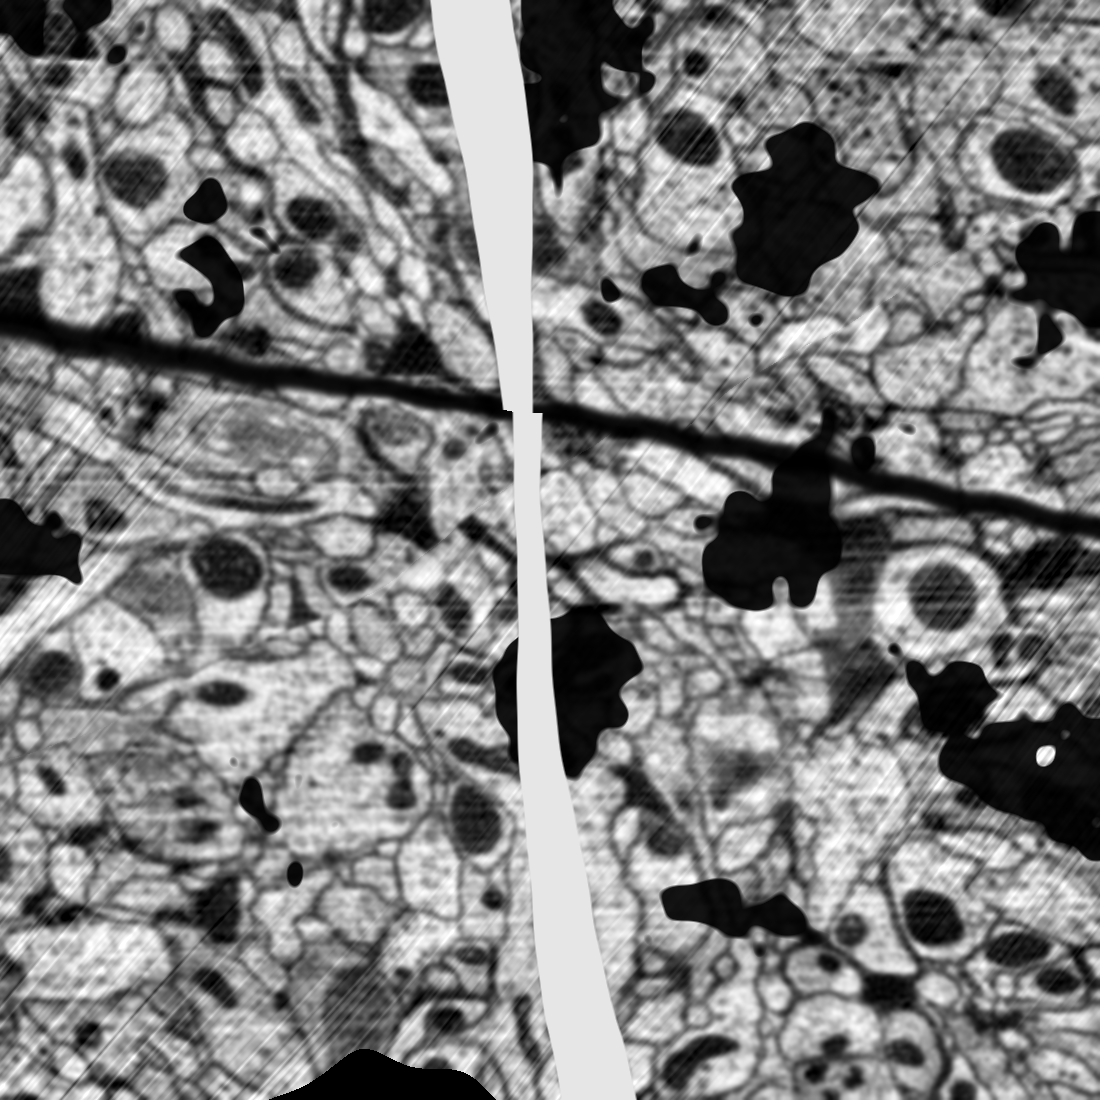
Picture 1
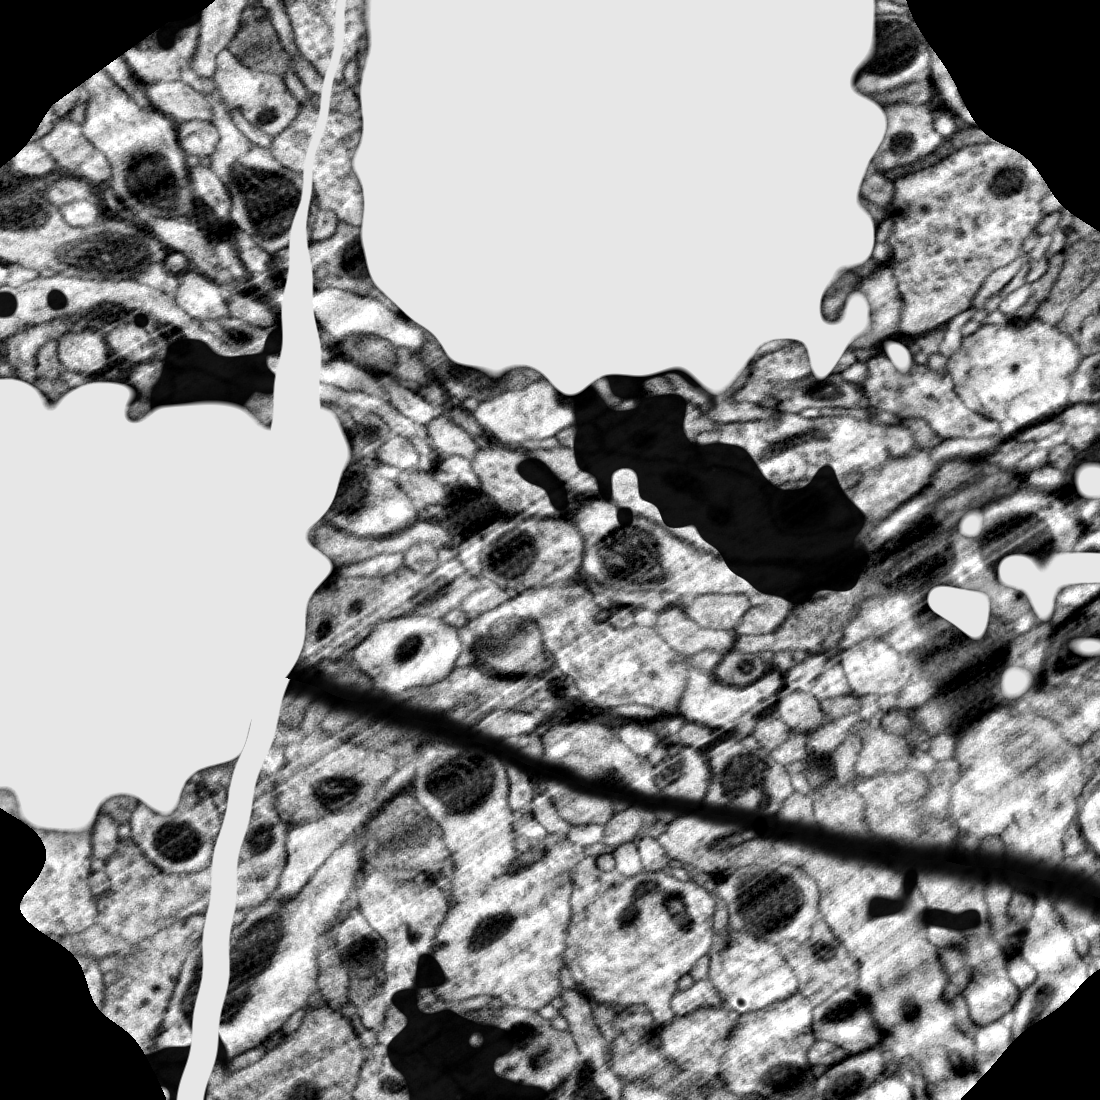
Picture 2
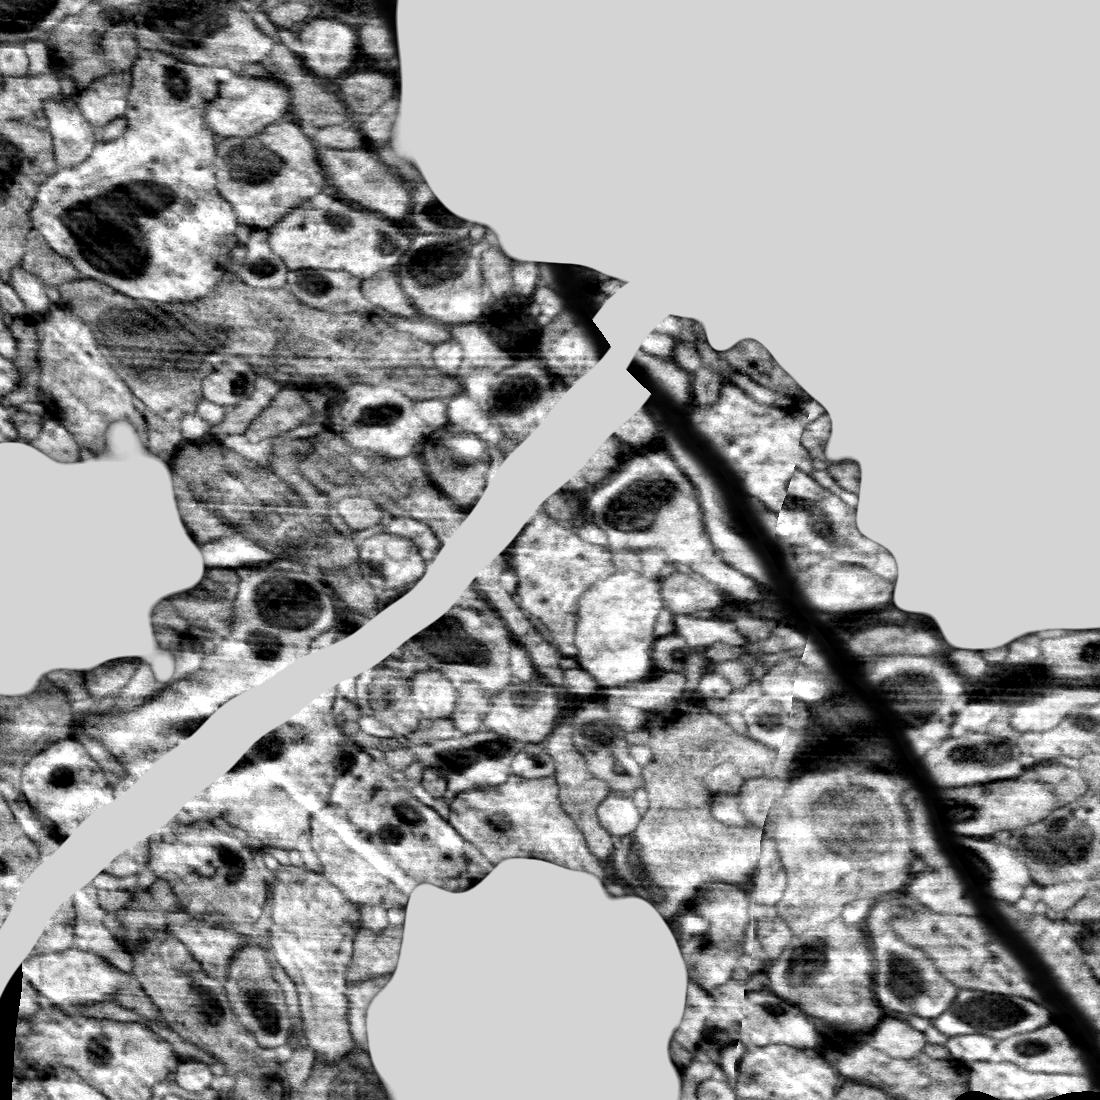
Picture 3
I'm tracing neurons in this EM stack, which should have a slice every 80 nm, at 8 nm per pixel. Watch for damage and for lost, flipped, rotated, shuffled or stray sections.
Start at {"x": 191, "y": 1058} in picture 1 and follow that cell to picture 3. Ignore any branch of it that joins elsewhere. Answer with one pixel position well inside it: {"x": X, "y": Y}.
{"x": 194, "y": 1077}

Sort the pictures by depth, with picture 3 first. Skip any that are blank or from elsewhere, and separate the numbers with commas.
3, 2, 1

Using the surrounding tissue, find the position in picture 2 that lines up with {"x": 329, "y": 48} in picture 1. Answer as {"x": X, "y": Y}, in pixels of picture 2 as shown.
{"x": 236, "y": 275}

